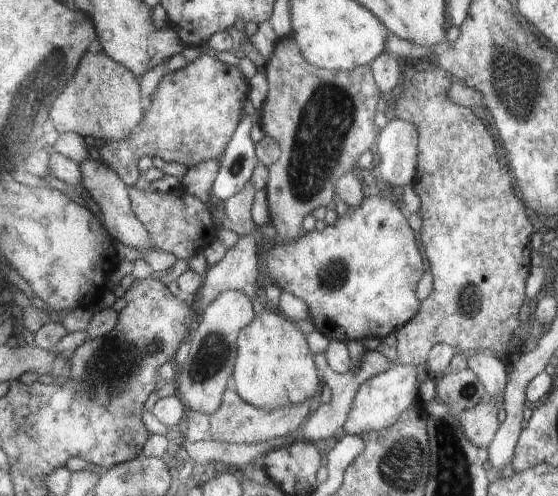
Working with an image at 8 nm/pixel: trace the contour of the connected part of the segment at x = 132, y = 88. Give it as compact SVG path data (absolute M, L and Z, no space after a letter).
M103 50L98 54L87 52L87 56L83 56L83 64L79 64L79 72L75 72L75 80L71 80L71 84L63 90L63 96L55 100L57 108L51 108L55 110L51 112L51 122L59 134L77 132L95 136L93 140L119 141L127 138L141 122L143 108L139 102L139 84L125 65L113 62L107 54L103 54Z

